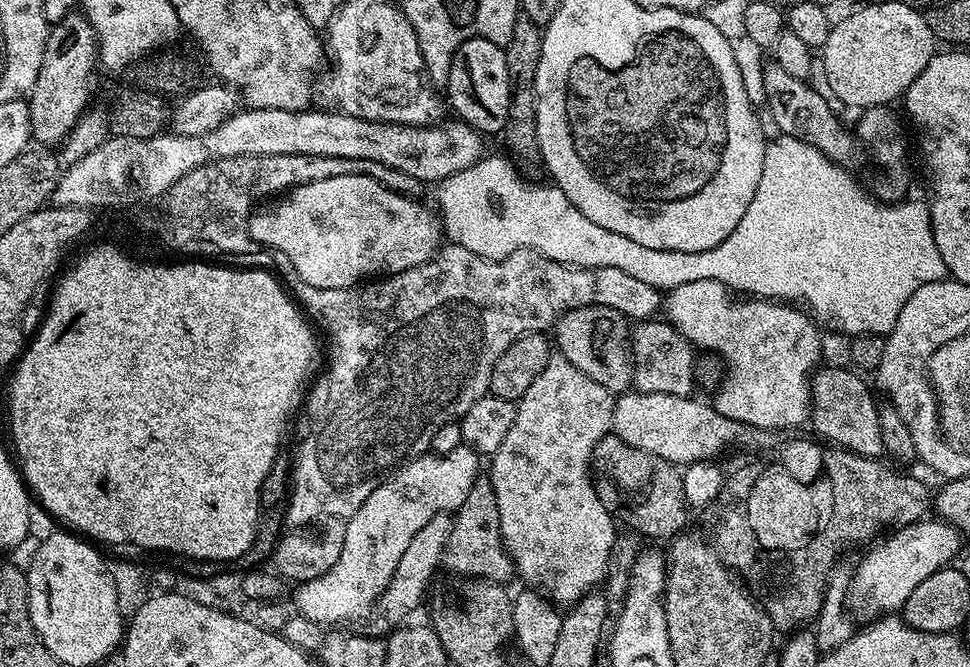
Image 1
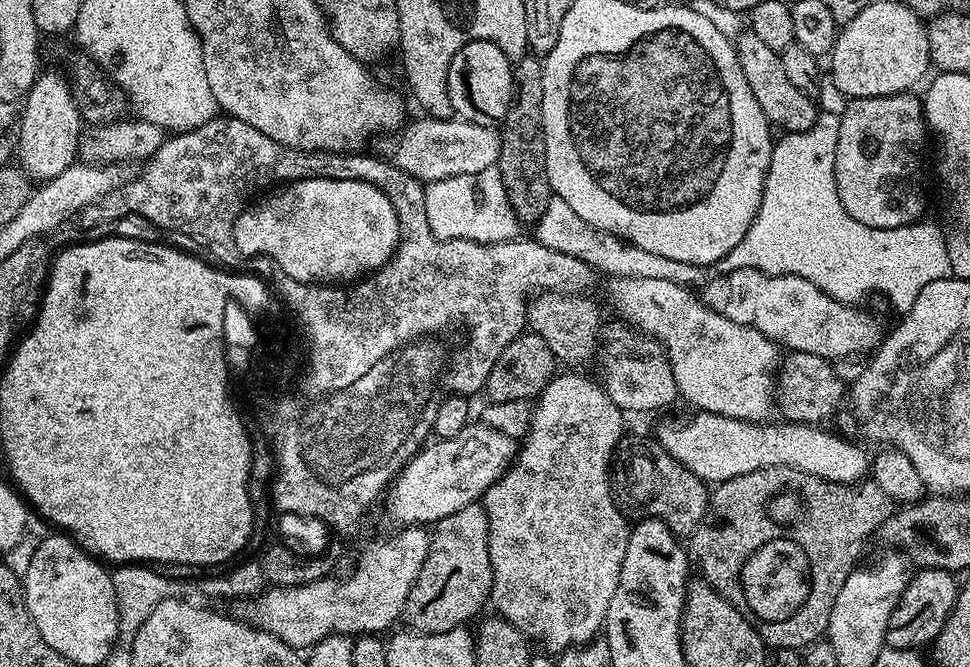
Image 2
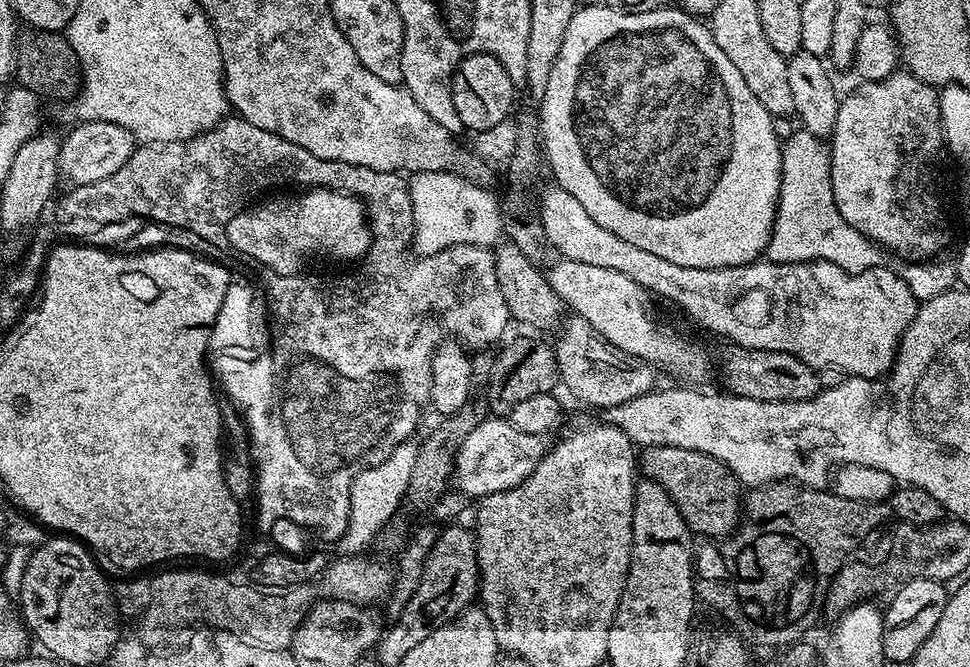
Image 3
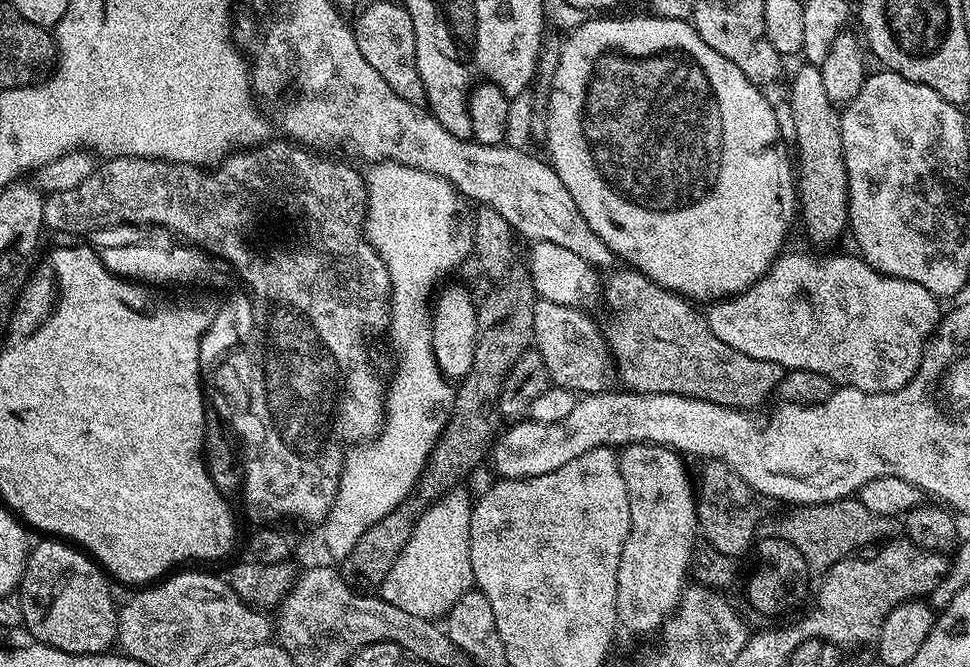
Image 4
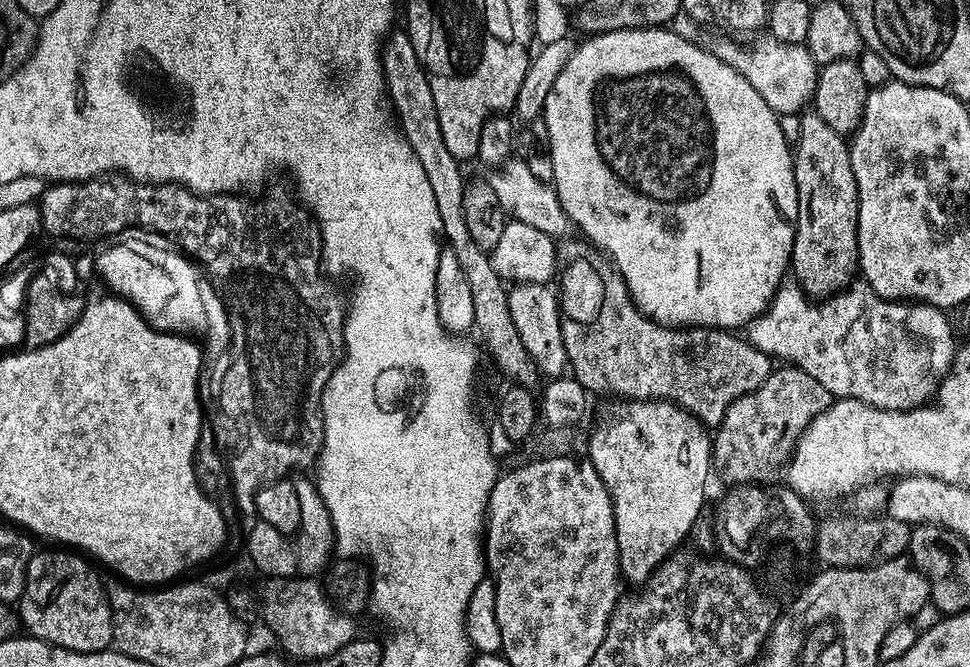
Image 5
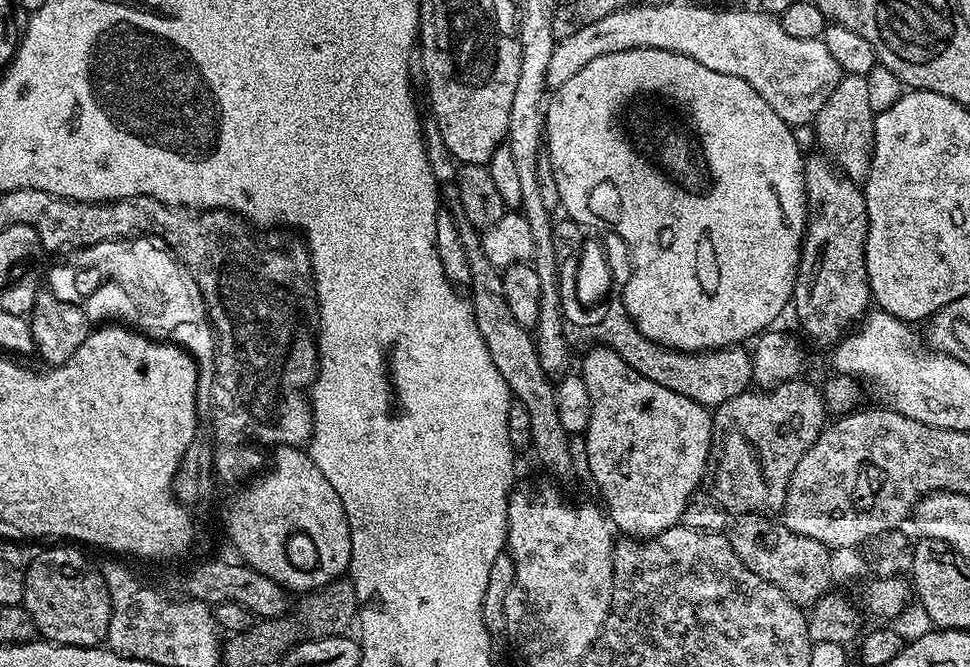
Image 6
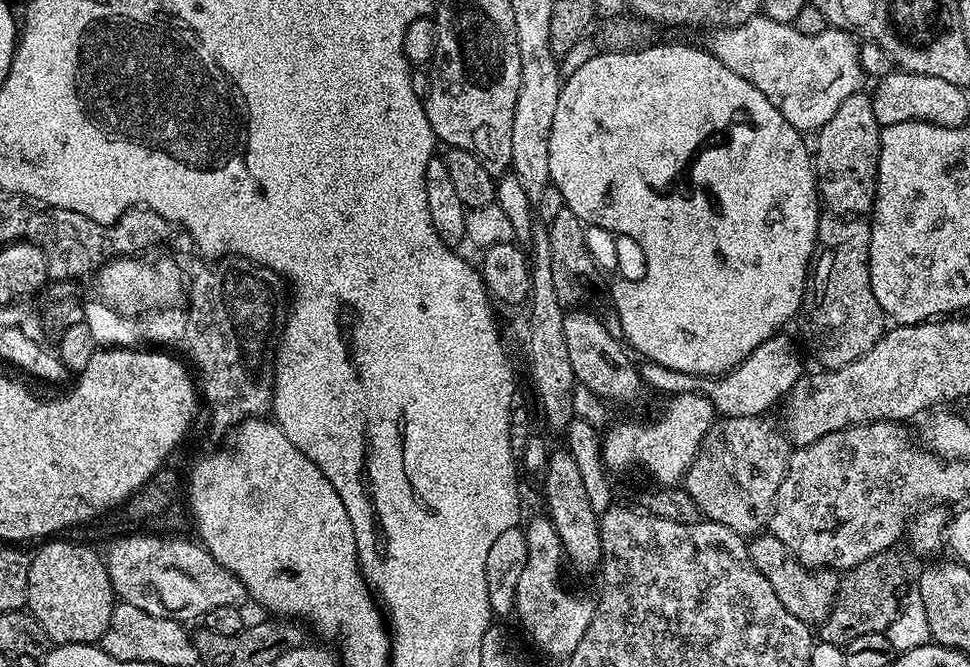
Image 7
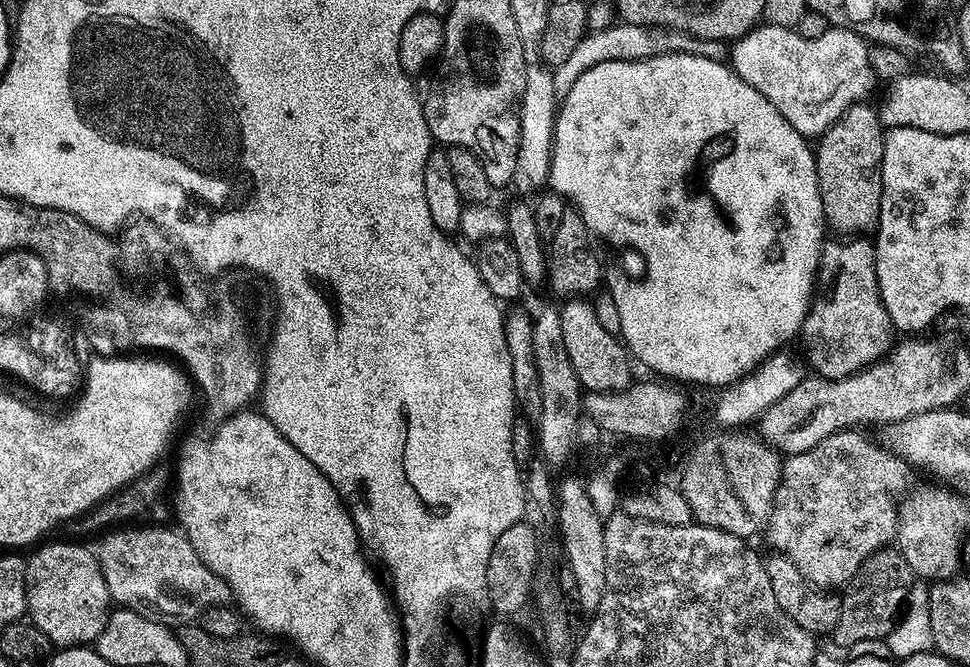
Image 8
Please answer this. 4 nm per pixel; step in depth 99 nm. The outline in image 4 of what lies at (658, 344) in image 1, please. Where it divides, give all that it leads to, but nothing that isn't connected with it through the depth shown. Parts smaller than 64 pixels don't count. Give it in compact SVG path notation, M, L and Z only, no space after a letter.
M537 299L533 306L532 339L548 371L549 381L555 387L577 394L603 392L609 387L610 353L601 329L591 320L587 311L562 306L558 302Z

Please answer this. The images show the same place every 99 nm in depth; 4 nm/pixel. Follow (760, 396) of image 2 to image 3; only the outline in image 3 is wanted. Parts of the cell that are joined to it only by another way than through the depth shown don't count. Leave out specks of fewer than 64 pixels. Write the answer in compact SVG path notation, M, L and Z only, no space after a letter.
M557 259L552 269L547 269L548 285L558 294L565 309L586 318L602 338L606 338L620 352L645 360L653 369L677 376L677 381L688 386L700 386L712 368L708 352L700 344L663 328L652 313L653 297L634 278L606 270L606 266L590 266L587 262Z

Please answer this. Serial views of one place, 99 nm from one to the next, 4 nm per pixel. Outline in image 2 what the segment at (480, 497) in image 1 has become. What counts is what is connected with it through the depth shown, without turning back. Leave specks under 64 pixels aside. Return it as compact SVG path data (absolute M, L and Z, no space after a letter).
M480 502L462 506L462 510L454 510L454 514L446 514L446 518L436 521L430 532L432 541L428 557L426 562L422 562L422 570L410 590L410 598L406 598L402 620L408 623L405 625L409 629L426 635L442 634L467 625L468 620L475 621L485 611L484 604L486 608L492 599L494 582L489 534L490 526Z

